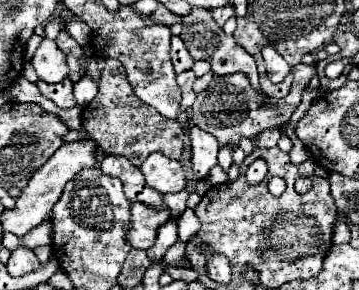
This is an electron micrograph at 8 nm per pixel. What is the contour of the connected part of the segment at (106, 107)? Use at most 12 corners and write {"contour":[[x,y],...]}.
{"contour":[[105,59],[83,127],[101,151],[139,167],[183,153],[183,131],[131,91]]}

